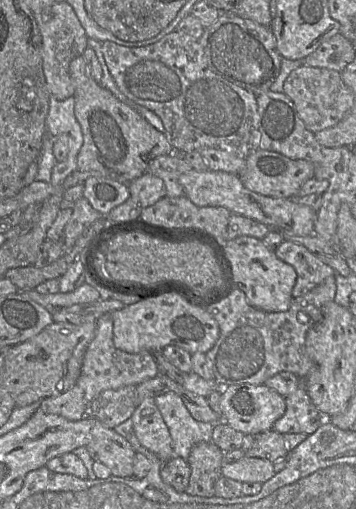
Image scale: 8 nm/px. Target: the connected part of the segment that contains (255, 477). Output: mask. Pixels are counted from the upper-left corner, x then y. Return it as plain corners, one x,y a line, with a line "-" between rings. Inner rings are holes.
245,456
235,462
225,462
222,475
241,483
265,483
275,475
275,471
271,461

